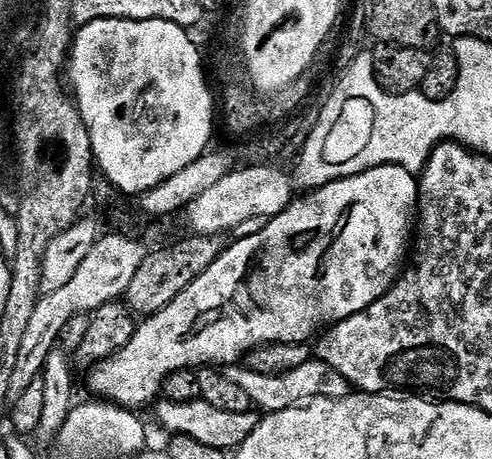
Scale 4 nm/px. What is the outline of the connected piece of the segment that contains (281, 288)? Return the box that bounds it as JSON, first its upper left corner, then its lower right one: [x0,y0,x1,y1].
[88,165,419,411]

